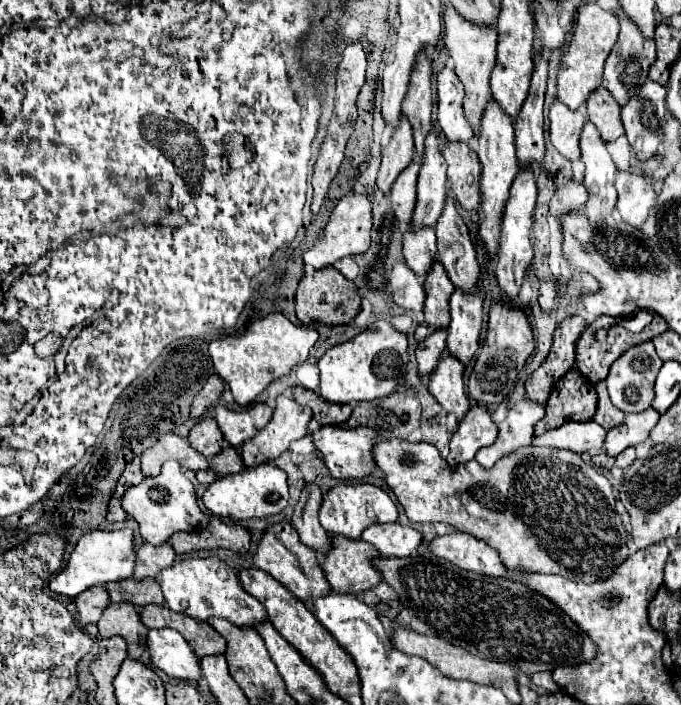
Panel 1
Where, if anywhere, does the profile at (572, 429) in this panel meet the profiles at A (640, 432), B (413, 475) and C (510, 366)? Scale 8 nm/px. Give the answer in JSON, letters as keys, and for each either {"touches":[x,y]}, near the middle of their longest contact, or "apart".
{"A":{"touches":[604,441]},"B":{"touches":[556,447]},"C":"apart"}

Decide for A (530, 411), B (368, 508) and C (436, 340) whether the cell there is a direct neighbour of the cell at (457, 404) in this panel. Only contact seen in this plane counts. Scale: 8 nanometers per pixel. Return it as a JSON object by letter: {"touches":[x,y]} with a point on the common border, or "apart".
{"A":"apart","B":"apart","C":{"touches":[436,366]}}

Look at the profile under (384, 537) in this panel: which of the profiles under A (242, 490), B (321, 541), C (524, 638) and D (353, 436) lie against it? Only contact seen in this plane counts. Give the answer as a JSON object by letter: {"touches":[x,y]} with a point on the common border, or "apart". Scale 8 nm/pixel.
{"A":"apart","B":"apart","C":{"touches":[396,557]},"D":"apart"}

